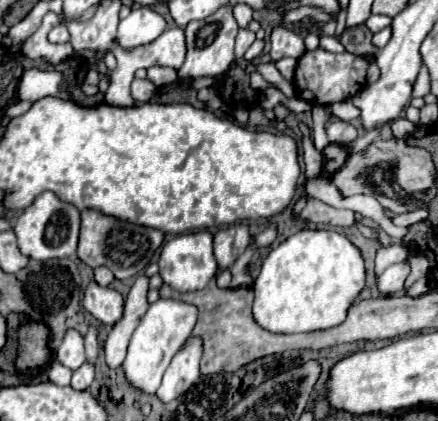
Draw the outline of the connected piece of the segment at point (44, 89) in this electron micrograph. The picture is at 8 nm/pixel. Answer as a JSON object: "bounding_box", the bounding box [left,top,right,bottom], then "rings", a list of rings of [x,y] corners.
{"bounding_box":[18,69,73,101],"rings":[[[28,69],[22,75],[20,87],[18,87],[18,97],[22,101],[38,101],[42,97],[54,95],[63,100],[73,100],[69,92],[60,91],[60,81],[62,75],[56,71],[40,71],[40,69]]]}

